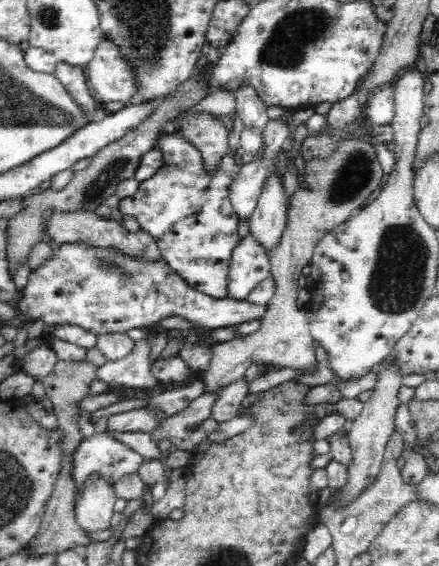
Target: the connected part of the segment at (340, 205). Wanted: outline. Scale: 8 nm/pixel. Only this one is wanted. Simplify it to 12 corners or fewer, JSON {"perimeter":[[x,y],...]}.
{"perimeter":[[362,133],[306,164],[270,257],[256,331],[214,345],[205,393],[252,364],[314,375],[297,279],[324,235],[379,186]]}

